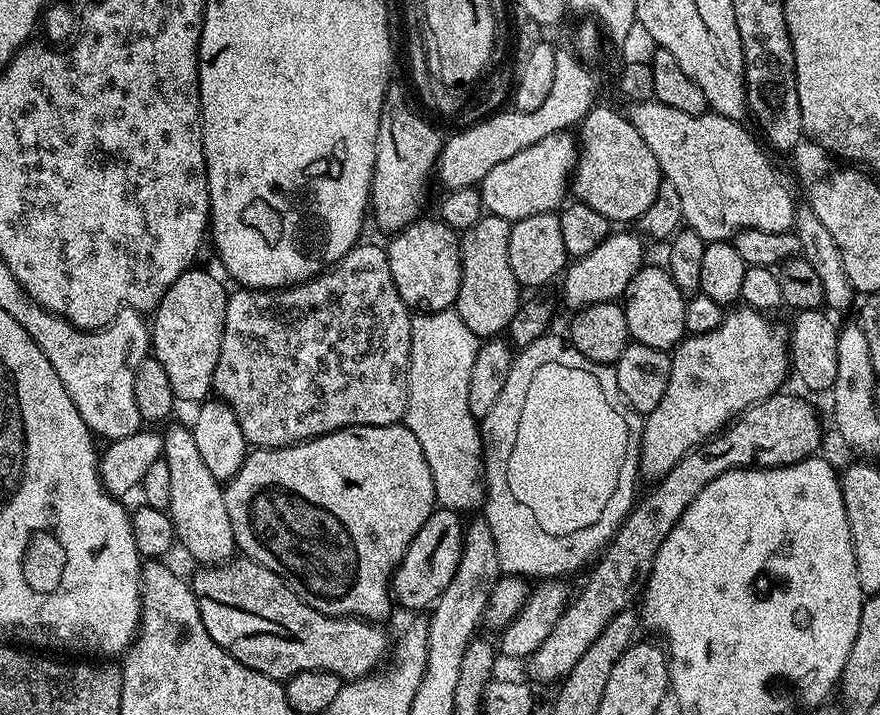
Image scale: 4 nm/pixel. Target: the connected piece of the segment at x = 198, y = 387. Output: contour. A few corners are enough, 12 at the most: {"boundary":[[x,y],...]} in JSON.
{"boundary":[[184,272],[150,320],[177,401],[212,392],[229,293]]}

